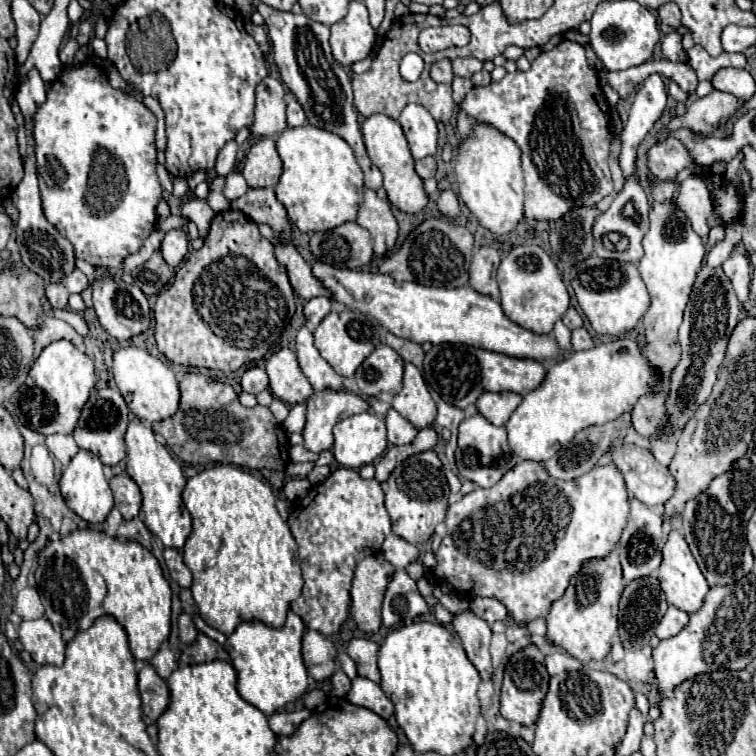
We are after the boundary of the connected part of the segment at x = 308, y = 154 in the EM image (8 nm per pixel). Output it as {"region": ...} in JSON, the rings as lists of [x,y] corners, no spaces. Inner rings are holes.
{"region":[[[302,125],[302,127],[286,127],[284,133],[276,139],[276,151],[282,159],[282,177],[276,185],[276,197],[286,207],[290,221],[300,231],[328,231],[342,223],[354,221],[358,215],[358,205],[362,201],[362,169],[354,157],[352,147],[336,133],[330,133],[326,129],[314,127],[314,125]]]}

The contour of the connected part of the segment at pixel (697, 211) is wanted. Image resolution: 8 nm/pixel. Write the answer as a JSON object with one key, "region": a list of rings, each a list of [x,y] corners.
{"region":[[[696,175],[684,179],[680,185],[680,195],[678,195],[676,203],[686,213],[686,217],[692,221],[694,231],[700,233],[702,237],[708,237],[710,227],[708,227],[706,219],[712,213],[708,181],[704,181],[704,177],[696,177]]]}

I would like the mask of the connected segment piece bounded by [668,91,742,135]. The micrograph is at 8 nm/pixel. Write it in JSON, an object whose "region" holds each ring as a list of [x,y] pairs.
{"region":[[[712,91],[710,95],[690,103],[690,109],[686,111],[684,117],[670,119],[668,129],[676,131],[680,127],[688,127],[694,133],[710,135],[720,125],[732,121],[736,111],[740,109],[740,105],[742,105],[742,101],[736,95],[722,93],[722,91]]]}

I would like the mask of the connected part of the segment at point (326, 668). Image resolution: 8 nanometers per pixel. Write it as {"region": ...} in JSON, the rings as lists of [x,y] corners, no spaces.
{"region":[[[306,629],[302,639],[302,655],[310,677],[326,681],[336,671],[336,645],[314,629]]]}

